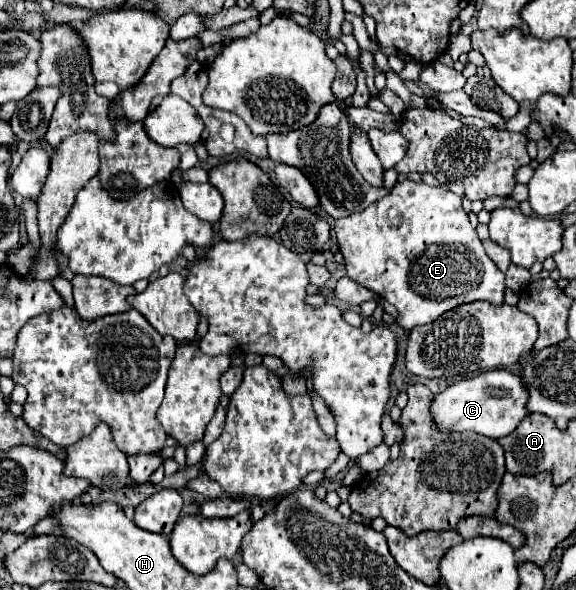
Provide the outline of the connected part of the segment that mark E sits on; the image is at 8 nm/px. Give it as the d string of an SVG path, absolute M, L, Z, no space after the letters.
M424 181L396 183L392 193L370 205L354 217L344 217L334 225L338 249L346 259L348 277L362 287L374 291L378 297L394 305L400 313L398 323L402 329L414 329L418 325L432 323L442 313L470 301L488 301L492 305L504 303L504 273L486 255L476 229L468 221L468 213L462 209L462 197L448 191L444 185L432 187Z

